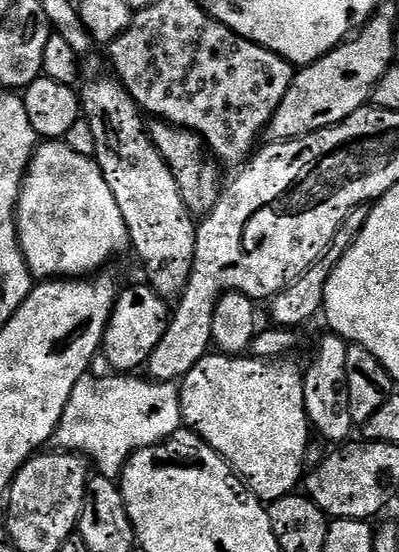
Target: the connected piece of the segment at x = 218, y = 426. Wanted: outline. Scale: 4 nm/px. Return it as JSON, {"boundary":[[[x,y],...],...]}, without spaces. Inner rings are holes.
{"boundary":[[[208,352],[181,379],[179,386],[184,423],[229,463],[232,471],[247,483],[251,493],[256,494],[264,504],[276,502],[278,498],[292,493],[298,487],[295,486],[298,482],[300,485],[305,474],[303,457],[313,437],[312,424],[308,421],[305,406],[304,367],[287,361],[291,360]]]}

